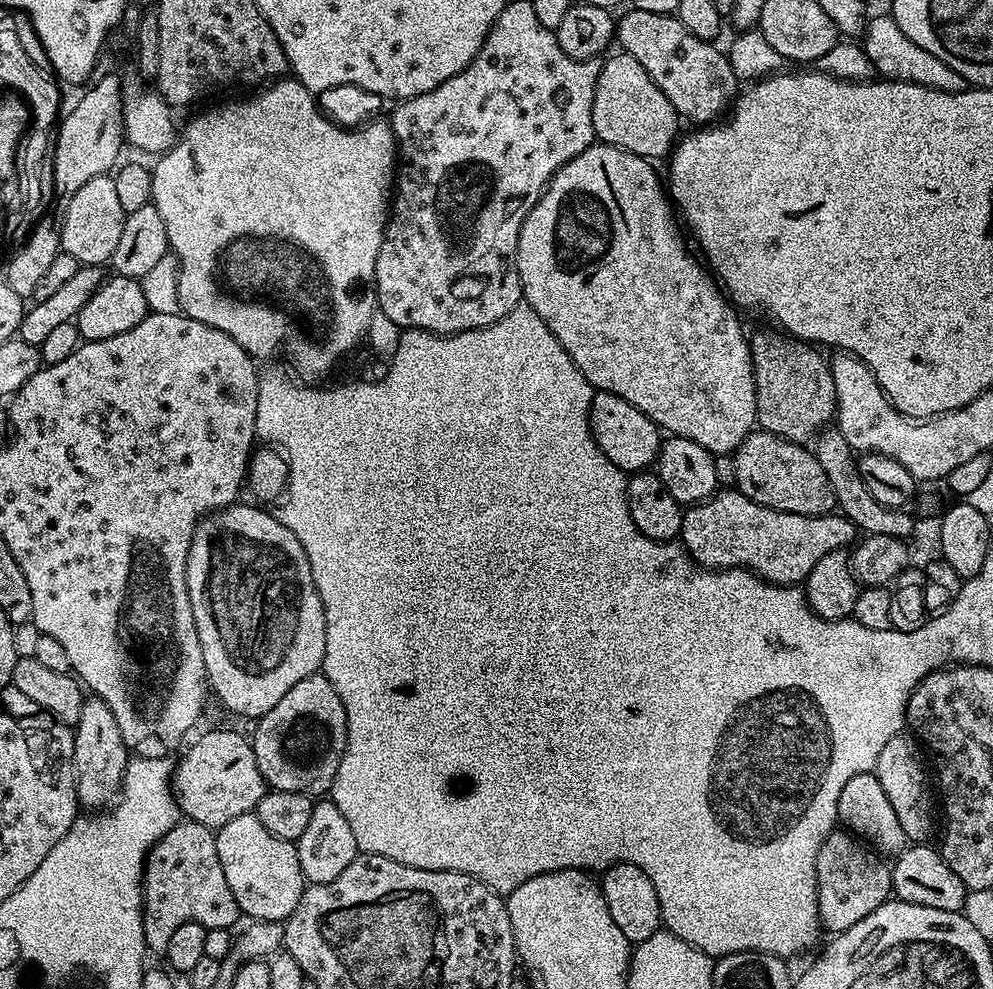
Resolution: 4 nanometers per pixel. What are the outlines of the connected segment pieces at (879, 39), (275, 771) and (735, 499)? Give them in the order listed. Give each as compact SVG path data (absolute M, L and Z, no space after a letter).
M884 14L884 16L878 17L875 15L869 19L869 23L865 28L865 34L862 38L862 47L870 58L873 69L883 79L910 81L914 84L924 85L927 88L946 90L947 92L960 92L965 89L966 81L961 78L961 75L946 65L946 62L942 62L940 58L935 57L928 50L922 49L922 46L911 42L910 38L907 38L906 34L898 28L898 24L894 22L890 14Z
M323 674L302 678L255 724L256 733L250 736L252 753L269 789L301 792L313 798L323 797L331 789L348 745L348 731L342 698Z
M739 490L717 491L716 495L701 504L685 507L683 513L679 539L684 545L685 552L697 564L713 570L747 568L749 572L755 572L763 580L781 586L796 586L807 580L810 570L814 570L814 566L818 566L818 562L826 558L826 554L847 549L858 536L856 525L851 524L842 514L803 516L779 512L760 505Z

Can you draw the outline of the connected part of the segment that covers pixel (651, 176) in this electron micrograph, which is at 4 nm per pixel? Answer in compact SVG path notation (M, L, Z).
M593 142L589 148L582 150L582 154L570 158L570 162L563 164L552 175L552 180L540 195L539 202L532 207L530 214L526 214L526 222L522 222L522 230L518 234L516 265L522 300L531 306L538 318L542 318L542 322L546 322L546 326L550 326L550 334L558 338L566 354L570 354L574 366L582 370L584 377L592 383L593 389L618 394L618 398L642 410L642 414L646 414L646 418L654 421L657 428L668 436L690 438L690 442L698 442L698 446L713 454L732 454L757 427L756 383L752 373L750 340L746 332L744 336L744 328L736 317L737 309L722 291L713 273L699 259L696 261L688 253L688 248L680 237L681 225L666 195L661 173L659 176L648 164L651 163L643 156L635 156L609 144Z

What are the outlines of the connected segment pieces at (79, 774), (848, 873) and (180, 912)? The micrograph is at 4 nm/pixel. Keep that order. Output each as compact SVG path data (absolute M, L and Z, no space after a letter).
M95 698L85 699L82 714L74 726L74 754L71 767L76 770L76 799L84 810L104 810L119 797L124 783L124 771L130 759L130 749L124 745L122 730L118 730L118 722L106 702Z
M833 830L825 838L814 865L816 897L820 903L820 922L832 934L839 934L854 926L882 903L892 892L891 867L873 849L844 830Z
M177 822L152 847L144 861L142 881L142 907L144 910L144 946L149 953L167 953L170 934L186 922L198 922L206 929L235 929L236 919L242 913L226 882L222 862L218 862L216 832L191 822Z

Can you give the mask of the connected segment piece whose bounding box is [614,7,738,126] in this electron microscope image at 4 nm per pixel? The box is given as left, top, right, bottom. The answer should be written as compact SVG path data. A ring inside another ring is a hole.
M633 7L621 20L619 17L614 36L618 44L620 40L624 47L621 49L627 55L642 62L642 70L654 78L658 90L670 98L685 121L693 120L696 126L708 126L719 121L733 107L738 96L738 81L727 55L721 49L719 52L713 41L699 40L690 34L675 15L650 14L650 10Z

